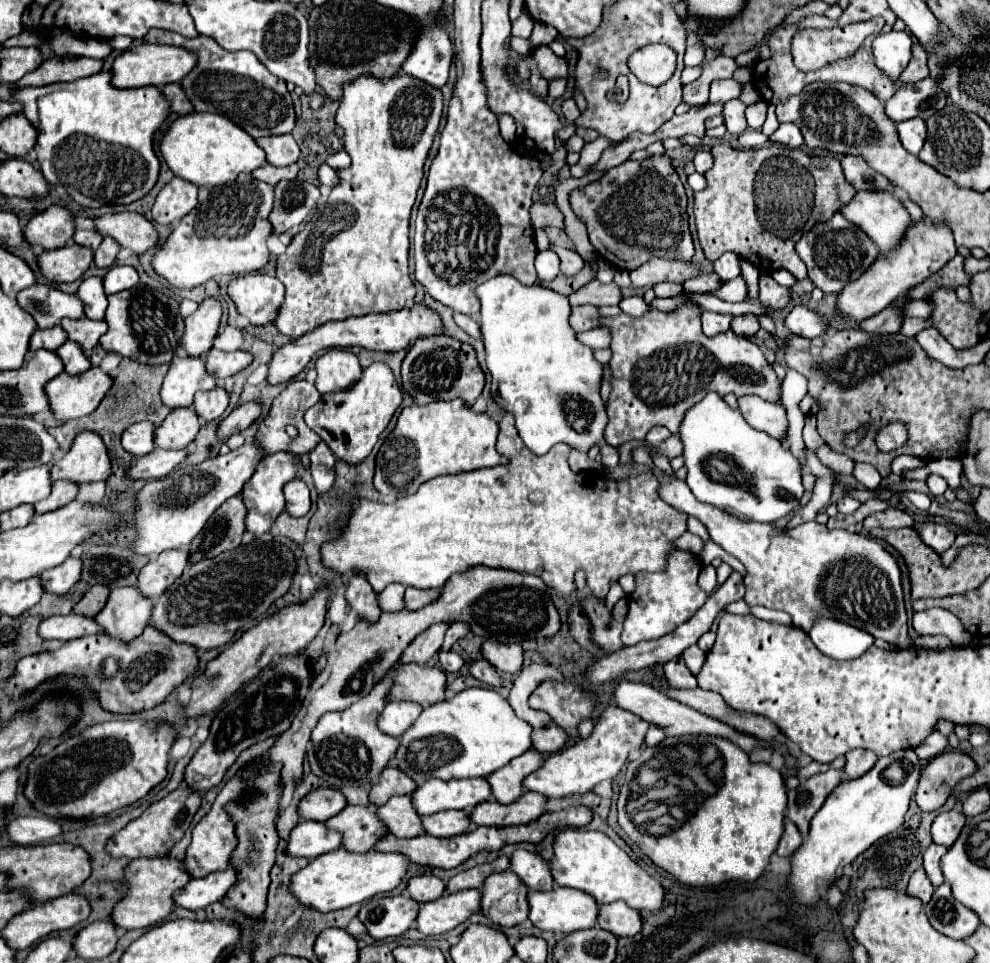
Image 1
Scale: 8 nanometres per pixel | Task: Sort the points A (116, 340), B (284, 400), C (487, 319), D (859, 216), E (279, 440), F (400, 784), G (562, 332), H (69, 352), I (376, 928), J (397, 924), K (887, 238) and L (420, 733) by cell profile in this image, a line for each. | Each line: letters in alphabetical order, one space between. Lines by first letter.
A
B E
C G
D K
F
H
I J
L

